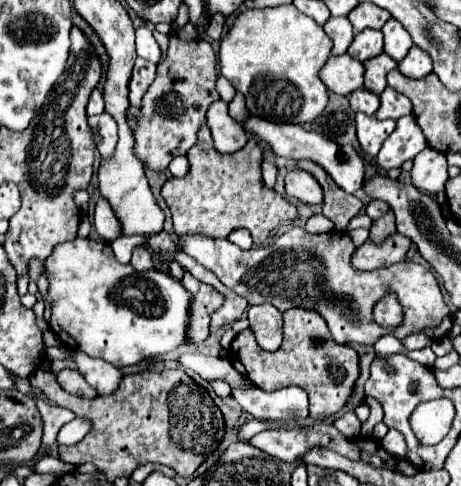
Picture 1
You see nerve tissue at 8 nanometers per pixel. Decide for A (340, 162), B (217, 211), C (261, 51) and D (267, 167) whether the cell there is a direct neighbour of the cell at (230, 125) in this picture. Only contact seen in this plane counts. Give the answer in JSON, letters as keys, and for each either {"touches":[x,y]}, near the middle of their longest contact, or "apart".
{"A":{"touches":[244,129]},"B":{"touches":[216,148]},"C":"apart","D":"apart"}

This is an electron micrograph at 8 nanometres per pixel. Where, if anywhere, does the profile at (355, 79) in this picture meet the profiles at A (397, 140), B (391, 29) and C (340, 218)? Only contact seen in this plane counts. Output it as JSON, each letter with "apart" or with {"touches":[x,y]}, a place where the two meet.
{"A":"apart","B":"apart","C":"apart"}

